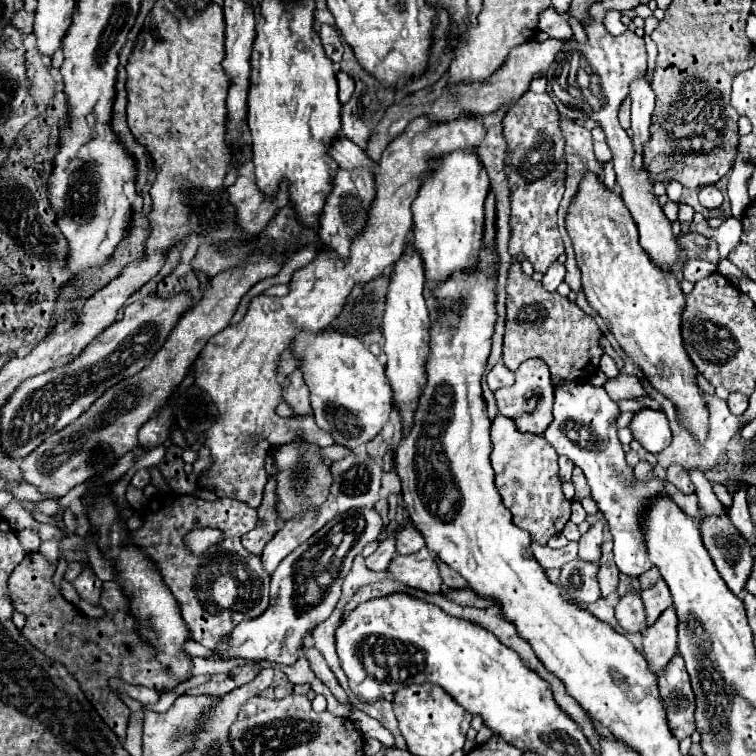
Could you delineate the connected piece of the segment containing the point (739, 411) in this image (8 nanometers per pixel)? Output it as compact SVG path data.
M730 394L728 408L730 408L730 412L734 416L742 416L744 410L746 410L746 406L748 406L748 398L744 394Z

